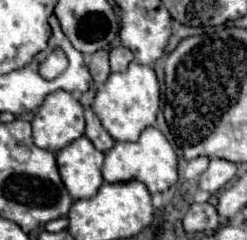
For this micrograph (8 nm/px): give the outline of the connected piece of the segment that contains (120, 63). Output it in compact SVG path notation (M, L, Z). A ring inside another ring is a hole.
M119 46L109 52L109 60L111 60L111 72L125 72L129 62L133 62L133 54L123 46Z

